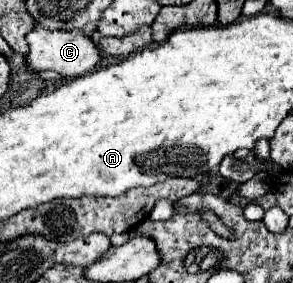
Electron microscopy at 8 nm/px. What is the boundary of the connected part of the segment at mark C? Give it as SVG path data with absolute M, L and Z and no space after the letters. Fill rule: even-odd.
M36 25L26 35L26 41L30 47L30 51L26 55L26 67L32 71L50 71L52 69L64 77L80 77L84 73L90 73L100 59L100 53L98 53L96 45L92 43L92 39L86 37L78 29L76 31L50 31L50 29Z

